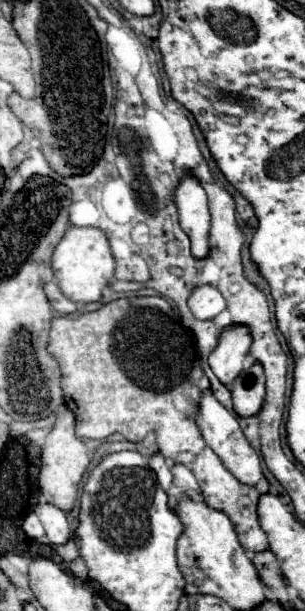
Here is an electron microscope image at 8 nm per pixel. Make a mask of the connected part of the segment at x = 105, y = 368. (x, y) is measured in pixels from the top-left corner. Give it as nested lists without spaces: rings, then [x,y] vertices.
[[[163,297],[117,299],[103,305],[99,311],[83,313],[77,319],[55,317],[51,321],[47,349],[61,367],[63,393],[67,407],[75,413],[79,439],[107,439],[113,433],[121,433],[127,441],[139,443],[145,439],[149,431],[157,431],[157,435],[165,433],[165,443],[157,443],[159,451],[165,457],[173,459],[175,463],[181,463],[193,471],[203,491],[205,503],[217,511],[223,511],[233,521],[243,549],[251,549],[255,553],[269,549],[267,537],[257,521],[259,491],[251,485],[239,483],[229,471],[225,471],[221,459],[211,451],[211,447],[207,447],[195,423],[195,415],[199,411],[199,397],[201,397],[199,353],[193,335],[181,325],[175,307],[167,299]]]

